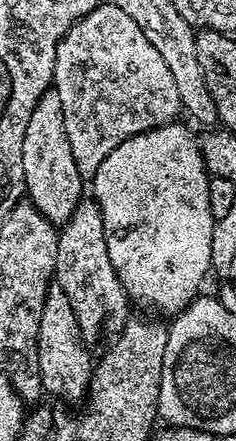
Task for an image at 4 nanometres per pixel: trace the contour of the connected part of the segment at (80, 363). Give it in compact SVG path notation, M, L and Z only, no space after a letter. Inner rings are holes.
M56 282L51 283L48 294L44 298L44 311L40 314L40 334L38 335L38 353L40 354L40 370L42 386L47 393L59 396L59 401L87 399L90 383L94 377L95 361L90 360L88 341L80 334L80 322L76 322L76 313L72 310L72 302L68 302L68 294Z

